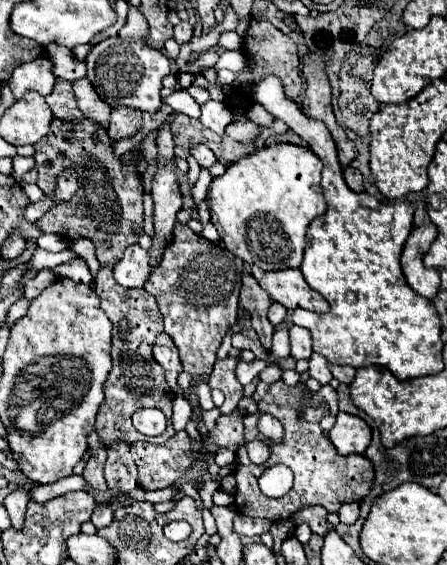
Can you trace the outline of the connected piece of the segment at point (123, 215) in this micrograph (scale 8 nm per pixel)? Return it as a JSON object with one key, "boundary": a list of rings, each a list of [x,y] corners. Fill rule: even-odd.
{"boundary":[[[54,118],[52,130],[44,140],[34,144],[36,170],[40,174],[38,186],[56,188],[58,174],[62,170],[76,170],[78,174],[78,192],[68,202],[56,202],[52,208],[36,222],[42,232],[58,234],[66,240],[76,240],[80,236],[90,238],[96,246],[96,258],[102,266],[114,266],[124,248],[138,242],[144,222],[142,210],[142,176],[138,170],[138,160],[124,164],[120,156],[112,150],[112,138],[96,122],[82,118],[80,122],[60,122]]]}

